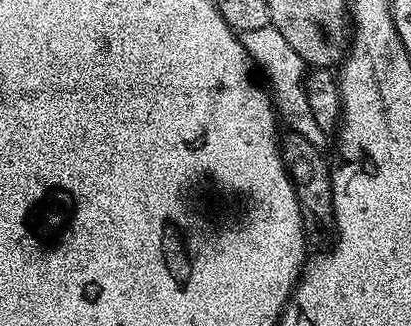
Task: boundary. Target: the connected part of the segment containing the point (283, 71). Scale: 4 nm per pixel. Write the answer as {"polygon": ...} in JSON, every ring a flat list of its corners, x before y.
{"polygon":[[271,25,264,28,252,28,252,32,241,32,240,37,242,47,245,48,251,63,257,67,260,74,260,69,262,69,261,77,268,87,277,117,281,121,283,118,290,125,289,129,293,133,304,136,304,140,308,140,308,144,325,151,328,135,322,131,320,124,316,124,316,119,312,116,312,108,308,104,306,95,304,63,302,57,296,52,296,48,292,48,292,44,288,44,288,40,284,40,284,36,280,36,278,29]]}

